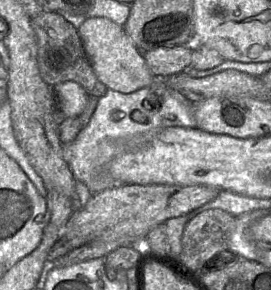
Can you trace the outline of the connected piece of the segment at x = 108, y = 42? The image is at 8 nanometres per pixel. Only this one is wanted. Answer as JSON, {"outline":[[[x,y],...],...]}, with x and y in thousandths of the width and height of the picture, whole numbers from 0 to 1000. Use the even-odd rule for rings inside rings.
{"outline":[[[317,55],[314,72],[284,97],[314,179],[328,197],[343,238],[362,272],[391,293],[395,307],[435,314],[458,324],[491,321],[506,310],[557,300],[613,300],[609,269],[576,266],[550,238],[528,197],[528,179],[517,176],[469,121],[454,90],[384,59]]]}

